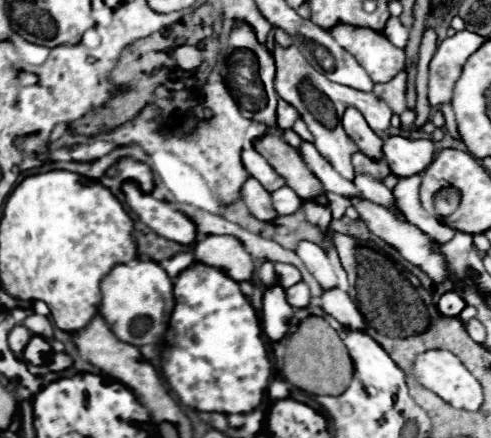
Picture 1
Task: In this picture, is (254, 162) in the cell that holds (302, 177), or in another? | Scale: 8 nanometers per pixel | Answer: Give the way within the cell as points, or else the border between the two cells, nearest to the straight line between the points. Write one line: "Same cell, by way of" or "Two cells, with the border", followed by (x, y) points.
Two cells, with the border (255, 148), (267, 159), (269, 165), (285, 179), (286, 184)

